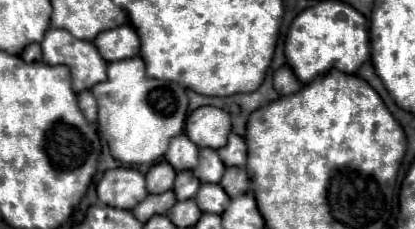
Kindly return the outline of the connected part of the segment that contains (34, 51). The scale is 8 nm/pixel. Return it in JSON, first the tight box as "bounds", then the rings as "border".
{"bounds":[20,43,42,63],"border":[[[32,43],[28,45],[22,55],[20,55],[26,63],[36,63],[36,61],[42,61],[42,51],[40,51],[40,45],[38,43]]]}

